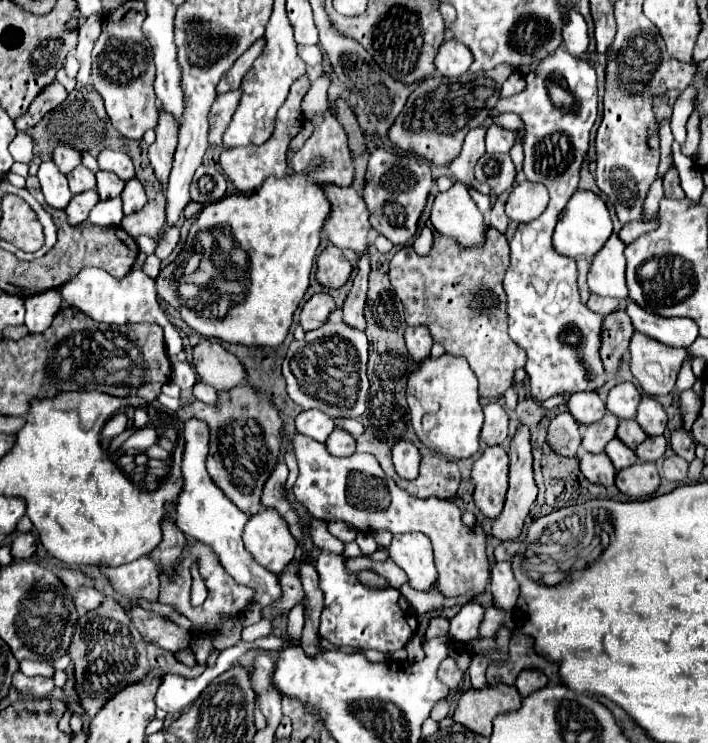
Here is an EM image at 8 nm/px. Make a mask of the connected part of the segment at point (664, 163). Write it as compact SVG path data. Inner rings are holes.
M661 122L661 164L659 164L659 174L665 174L667 168L671 166L671 144L673 144L673 134L669 128L669 122Z

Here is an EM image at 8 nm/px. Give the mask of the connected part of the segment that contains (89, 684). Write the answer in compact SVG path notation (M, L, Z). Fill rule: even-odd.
M105 598L99 610L89 612L79 620L79 628L73 634L73 642L69 654L75 662L75 678L77 678L77 692L81 698L81 706L85 708L87 716L93 718L103 704L117 694L127 684L137 682L147 674L179 674L183 678L197 678L205 666L195 664L193 668L181 664L173 652L159 652L161 648L153 648L153 644L145 644L141 634L137 632L135 624L131 622L129 614L113 600ZM109 656L117 656L117 666L107 666L105 662L111 660Z

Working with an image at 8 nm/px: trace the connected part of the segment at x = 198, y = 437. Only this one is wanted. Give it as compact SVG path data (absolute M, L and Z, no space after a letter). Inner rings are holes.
M189 420L185 422L185 454L183 454L183 476L185 476L185 486L183 492L179 494L177 500L177 516L175 522L179 526L179 530L187 536L187 538L195 538L201 540L205 544L209 544L223 568L233 576L235 582L251 586L255 590L255 604L257 606L269 606L275 600L279 600L281 590L277 584L277 576L271 574L269 570L261 568L253 556L245 550L241 534L243 534L243 526L247 522L247 514L243 514L223 492L221 488L217 488L211 480L211 476L205 470L205 458L207 458L207 450L209 450L209 428L201 422L201 420Z

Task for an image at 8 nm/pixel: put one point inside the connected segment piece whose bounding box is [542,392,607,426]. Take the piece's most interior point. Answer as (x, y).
(586, 407)

